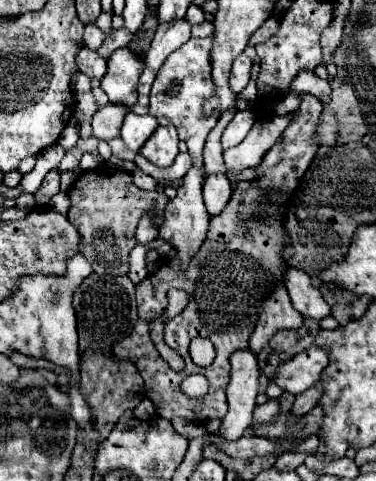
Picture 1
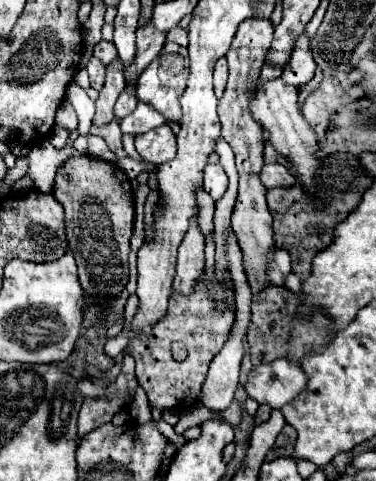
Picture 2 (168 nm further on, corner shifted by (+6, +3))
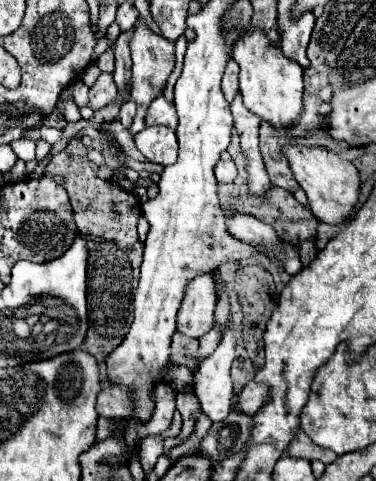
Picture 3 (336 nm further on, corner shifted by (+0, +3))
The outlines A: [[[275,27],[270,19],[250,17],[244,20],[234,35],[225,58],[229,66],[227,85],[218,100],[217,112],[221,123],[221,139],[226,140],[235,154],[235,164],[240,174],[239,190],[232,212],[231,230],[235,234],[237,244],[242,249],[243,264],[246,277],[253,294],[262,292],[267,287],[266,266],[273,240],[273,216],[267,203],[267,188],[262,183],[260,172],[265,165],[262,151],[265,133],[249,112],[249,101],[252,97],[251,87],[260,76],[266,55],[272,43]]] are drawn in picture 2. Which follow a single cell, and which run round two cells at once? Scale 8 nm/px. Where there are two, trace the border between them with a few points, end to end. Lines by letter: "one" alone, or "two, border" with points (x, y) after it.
A: one

